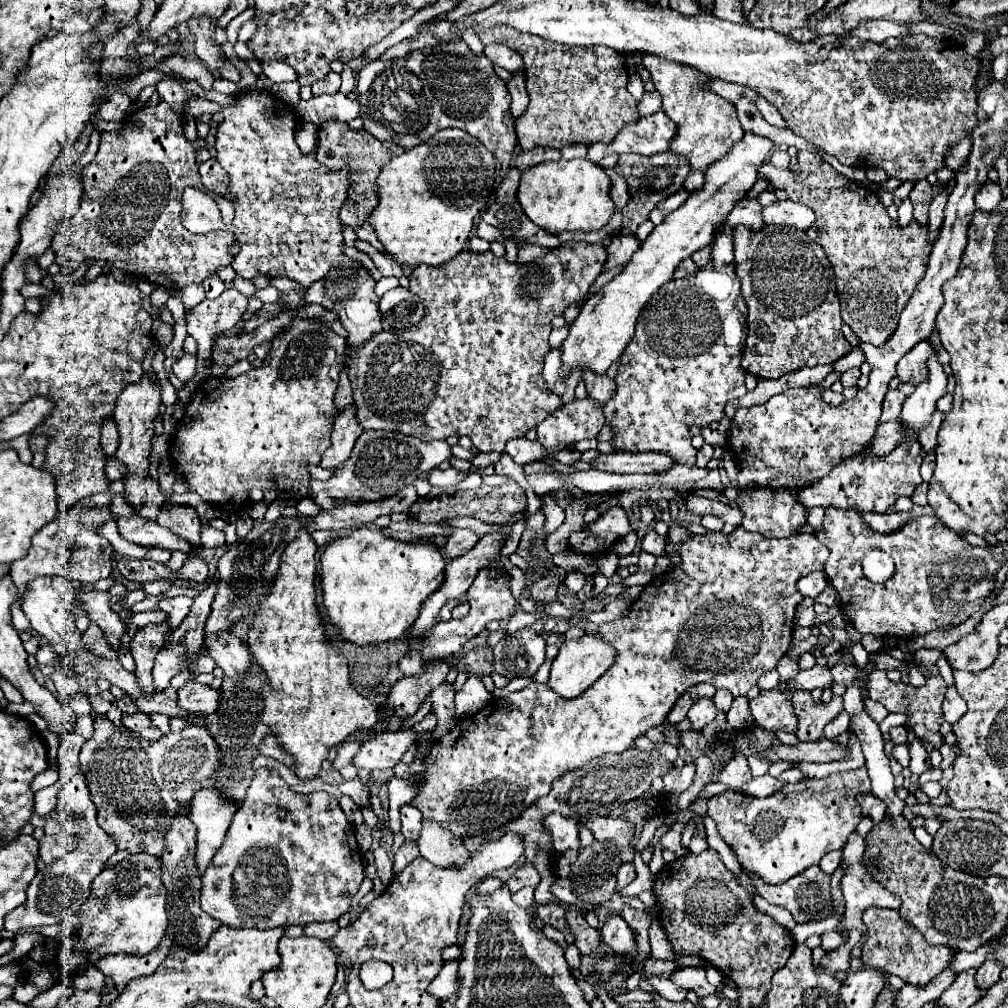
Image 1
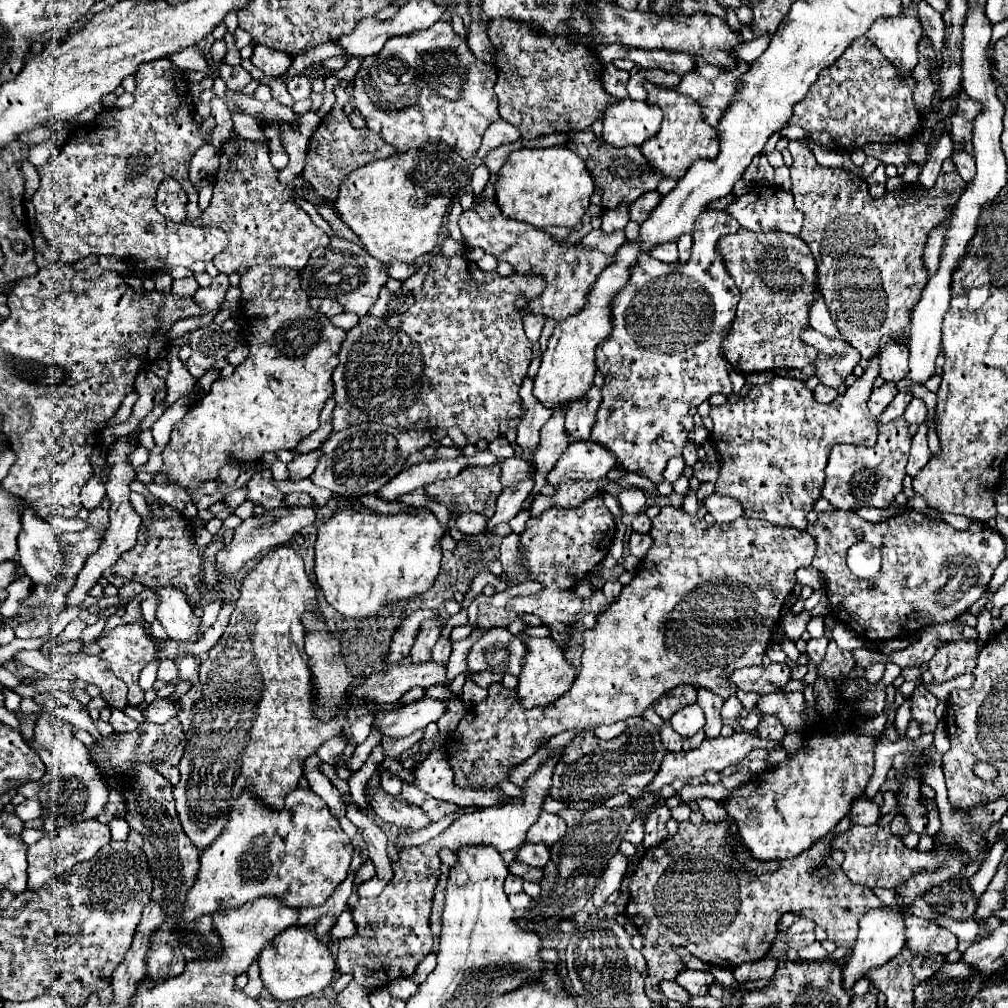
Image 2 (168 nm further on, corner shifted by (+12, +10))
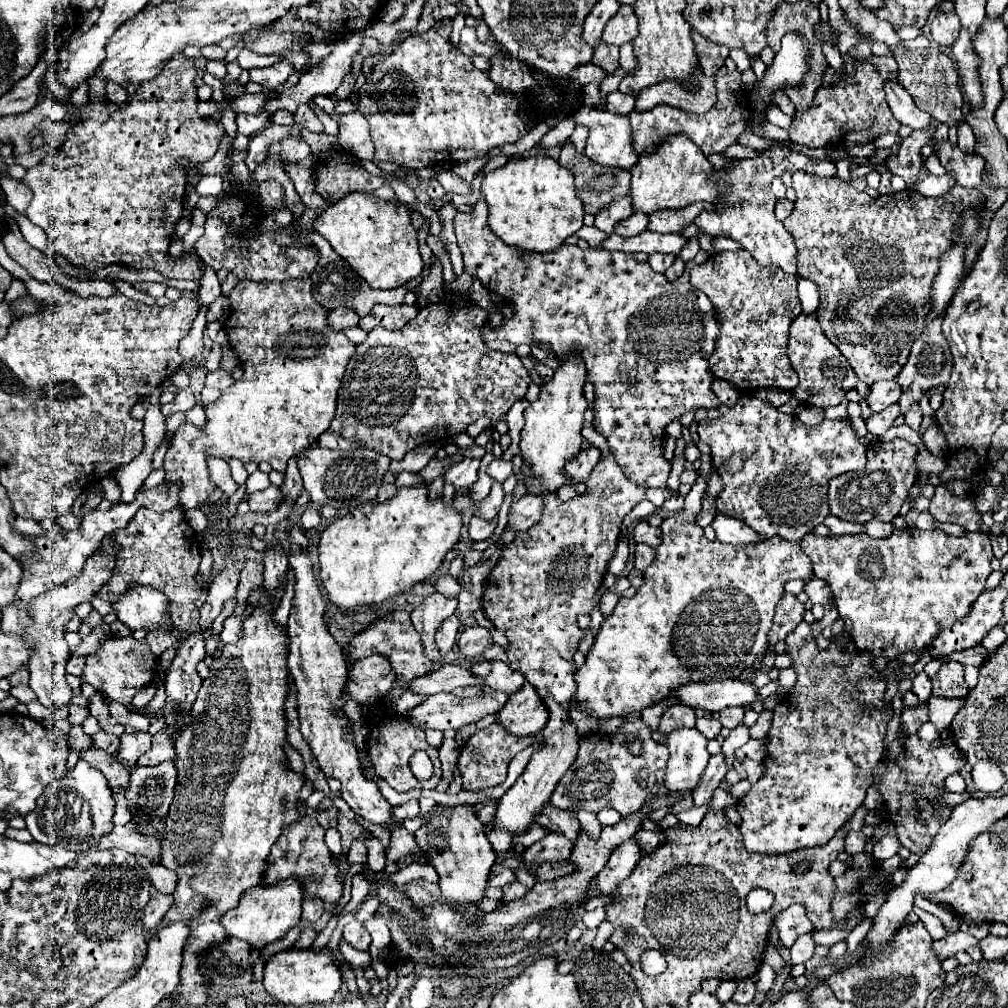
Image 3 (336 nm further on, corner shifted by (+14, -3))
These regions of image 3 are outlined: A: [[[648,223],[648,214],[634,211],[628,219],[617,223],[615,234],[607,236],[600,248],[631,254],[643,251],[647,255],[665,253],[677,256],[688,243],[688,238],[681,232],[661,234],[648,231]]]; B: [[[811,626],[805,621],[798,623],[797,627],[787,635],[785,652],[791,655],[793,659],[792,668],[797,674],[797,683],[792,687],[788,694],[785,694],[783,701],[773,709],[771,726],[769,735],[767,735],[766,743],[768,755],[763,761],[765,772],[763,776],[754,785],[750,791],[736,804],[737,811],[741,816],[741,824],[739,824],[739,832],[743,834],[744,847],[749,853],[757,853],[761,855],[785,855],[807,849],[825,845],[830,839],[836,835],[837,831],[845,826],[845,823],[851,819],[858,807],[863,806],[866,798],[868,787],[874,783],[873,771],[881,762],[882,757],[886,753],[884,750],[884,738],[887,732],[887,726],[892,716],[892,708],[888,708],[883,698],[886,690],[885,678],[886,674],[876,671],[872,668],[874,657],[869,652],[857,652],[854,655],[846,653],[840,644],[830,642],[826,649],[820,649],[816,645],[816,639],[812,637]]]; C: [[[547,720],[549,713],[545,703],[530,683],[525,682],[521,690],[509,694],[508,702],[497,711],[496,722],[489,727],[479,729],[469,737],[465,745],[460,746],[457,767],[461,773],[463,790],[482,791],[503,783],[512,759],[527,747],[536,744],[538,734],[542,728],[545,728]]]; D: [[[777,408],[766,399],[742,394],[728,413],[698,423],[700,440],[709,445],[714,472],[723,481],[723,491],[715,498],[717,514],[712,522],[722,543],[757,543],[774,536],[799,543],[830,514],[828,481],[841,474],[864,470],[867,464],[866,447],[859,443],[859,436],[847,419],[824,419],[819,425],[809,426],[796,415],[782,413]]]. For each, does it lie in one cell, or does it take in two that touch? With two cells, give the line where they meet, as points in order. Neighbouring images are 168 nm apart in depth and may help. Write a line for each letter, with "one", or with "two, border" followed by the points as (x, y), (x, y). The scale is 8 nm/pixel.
A: two, border (647, 230), (645, 229), (638, 234), (627, 237), (615, 234)
B: one
C: two, border (495, 722), (499, 722), (511, 733), (518, 735), (535, 733), (537, 735)
D: two, border (717, 513), (720, 512), (740, 518), (762, 537)

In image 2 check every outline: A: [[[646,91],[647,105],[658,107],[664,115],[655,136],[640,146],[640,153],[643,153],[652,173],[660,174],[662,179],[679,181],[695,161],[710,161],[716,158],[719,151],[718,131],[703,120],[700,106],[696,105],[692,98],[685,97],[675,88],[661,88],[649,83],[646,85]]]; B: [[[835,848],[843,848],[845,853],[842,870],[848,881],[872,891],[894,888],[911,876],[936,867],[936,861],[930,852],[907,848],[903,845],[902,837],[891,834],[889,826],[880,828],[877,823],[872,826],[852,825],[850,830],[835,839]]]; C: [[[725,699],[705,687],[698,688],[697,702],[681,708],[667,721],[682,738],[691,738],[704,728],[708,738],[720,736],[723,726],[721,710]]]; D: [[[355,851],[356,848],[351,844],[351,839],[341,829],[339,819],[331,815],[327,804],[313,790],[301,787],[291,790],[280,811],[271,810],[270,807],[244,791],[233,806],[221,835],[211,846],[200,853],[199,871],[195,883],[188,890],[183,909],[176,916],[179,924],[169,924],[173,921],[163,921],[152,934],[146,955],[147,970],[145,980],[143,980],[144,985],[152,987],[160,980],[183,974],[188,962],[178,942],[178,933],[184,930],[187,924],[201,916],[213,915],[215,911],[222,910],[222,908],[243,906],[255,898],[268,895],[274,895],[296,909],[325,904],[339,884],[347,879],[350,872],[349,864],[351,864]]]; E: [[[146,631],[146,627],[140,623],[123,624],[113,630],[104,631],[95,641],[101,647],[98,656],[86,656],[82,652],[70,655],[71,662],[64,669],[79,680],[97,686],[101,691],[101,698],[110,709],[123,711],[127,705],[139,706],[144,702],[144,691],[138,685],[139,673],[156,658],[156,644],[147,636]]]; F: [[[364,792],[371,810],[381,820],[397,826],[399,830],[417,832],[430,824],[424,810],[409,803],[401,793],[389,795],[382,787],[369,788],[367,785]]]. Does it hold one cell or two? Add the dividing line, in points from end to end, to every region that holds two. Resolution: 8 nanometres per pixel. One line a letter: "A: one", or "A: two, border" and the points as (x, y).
A: one
B: one
C: two, border (697, 703), (705, 717), (704, 727)
D: one
E: two, border (97, 657), (126, 686), (126, 701), (128, 704)
F: one

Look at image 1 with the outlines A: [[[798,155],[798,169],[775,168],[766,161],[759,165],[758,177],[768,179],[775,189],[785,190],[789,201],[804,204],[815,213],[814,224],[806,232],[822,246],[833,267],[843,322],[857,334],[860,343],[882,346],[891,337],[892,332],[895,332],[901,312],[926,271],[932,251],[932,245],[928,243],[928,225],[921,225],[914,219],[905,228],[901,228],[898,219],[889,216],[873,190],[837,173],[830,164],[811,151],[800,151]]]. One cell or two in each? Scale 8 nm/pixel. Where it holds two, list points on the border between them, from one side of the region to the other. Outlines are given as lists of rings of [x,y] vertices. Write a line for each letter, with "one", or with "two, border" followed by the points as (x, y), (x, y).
A: one

